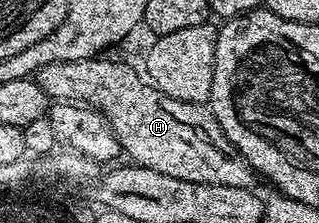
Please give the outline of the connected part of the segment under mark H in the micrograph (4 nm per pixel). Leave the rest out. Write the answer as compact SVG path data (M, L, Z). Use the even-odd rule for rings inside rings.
M96 56L85 60L61 60L45 64L37 75L41 89L48 99L80 103L99 111L107 118L112 132L120 144L122 153L134 165L153 168L153 172L165 172L165 176L174 176L176 180L189 180L193 184L217 184L229 188L252 189L257 182L255 169L237 152L237 148L225 136L221 124L211 115L206 105L197 102L182 102L173 96L165 96L142 73L123 62L110 62L107 56Z

